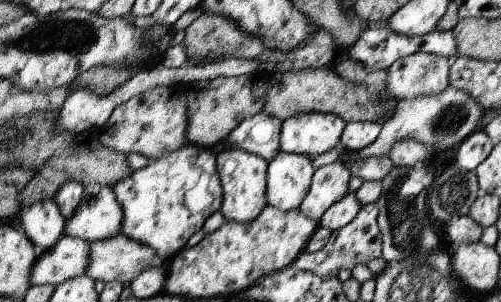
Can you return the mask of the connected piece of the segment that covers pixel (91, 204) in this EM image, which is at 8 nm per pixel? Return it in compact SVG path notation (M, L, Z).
M88 184L72 220L67 220L65 235L94 241L114 238L122 233L125 212L111 186Z

